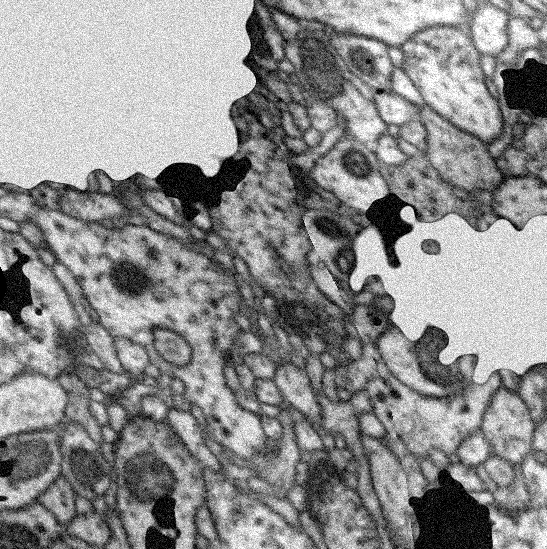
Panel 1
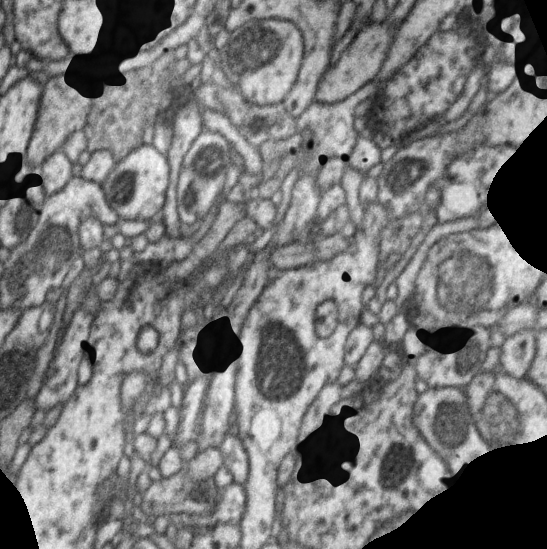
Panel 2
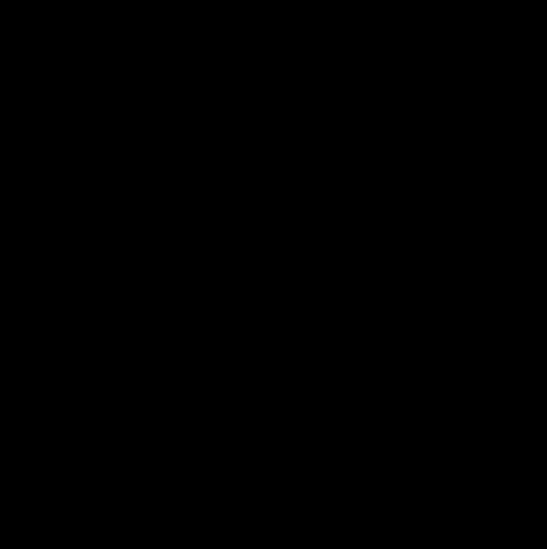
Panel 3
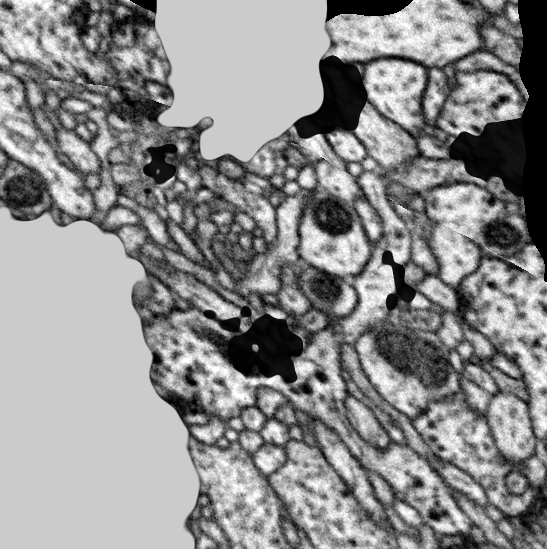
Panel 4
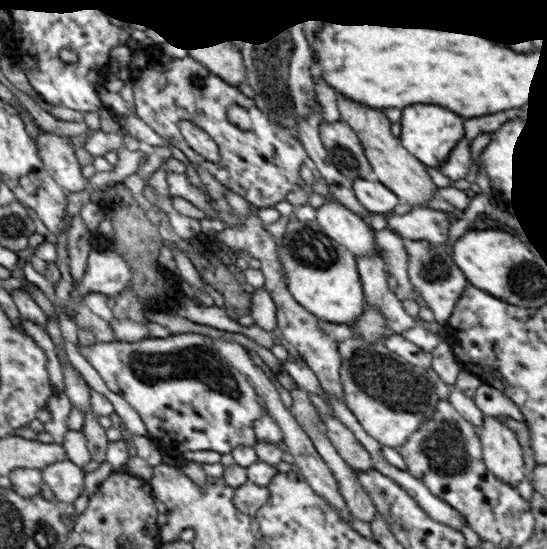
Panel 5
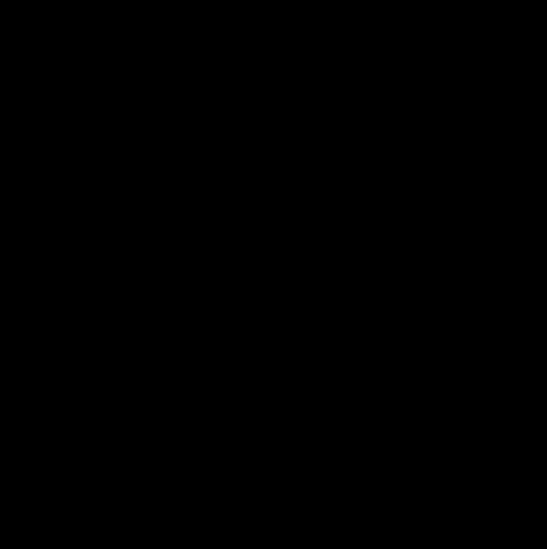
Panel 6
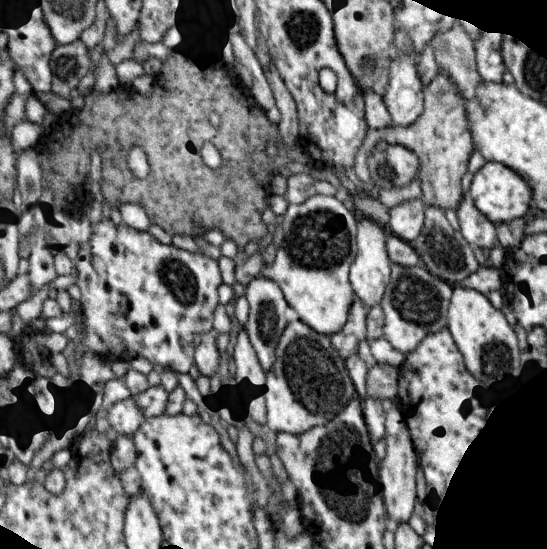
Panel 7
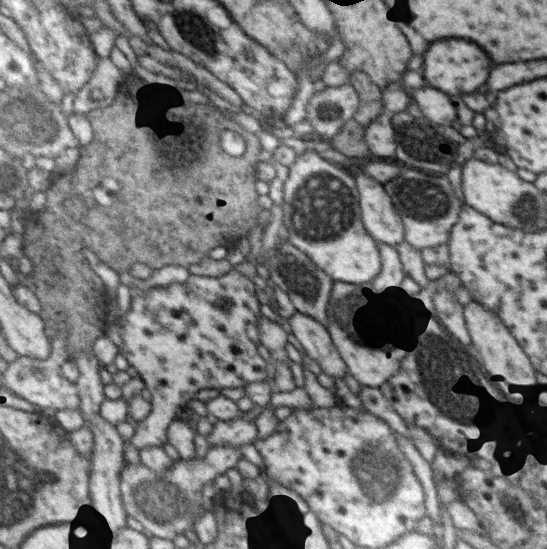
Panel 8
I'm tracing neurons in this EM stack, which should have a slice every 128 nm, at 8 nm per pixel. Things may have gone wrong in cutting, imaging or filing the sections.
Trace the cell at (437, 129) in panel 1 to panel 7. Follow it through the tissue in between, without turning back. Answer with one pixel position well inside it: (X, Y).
(440, 138)

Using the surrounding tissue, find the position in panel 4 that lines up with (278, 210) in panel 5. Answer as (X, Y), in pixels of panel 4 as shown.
(280, 177)

